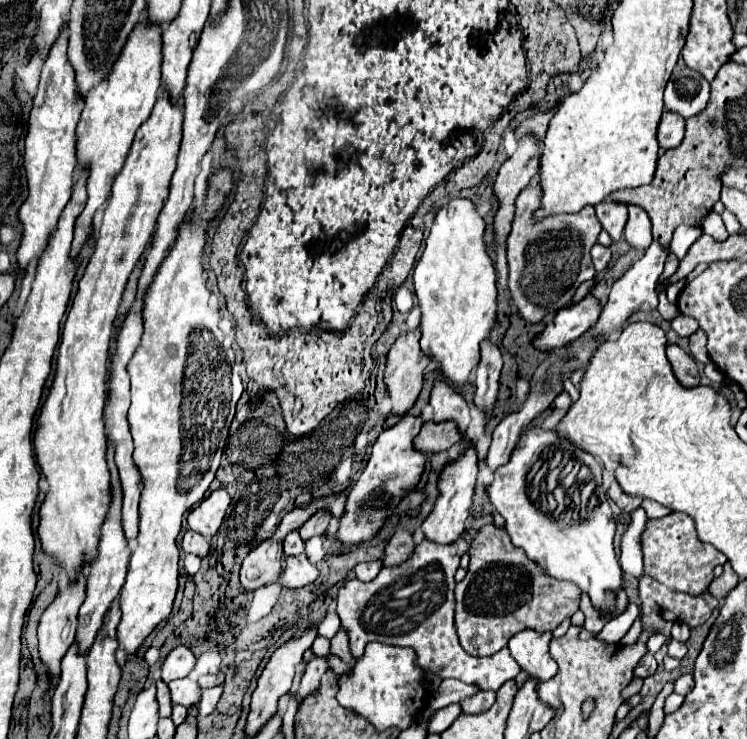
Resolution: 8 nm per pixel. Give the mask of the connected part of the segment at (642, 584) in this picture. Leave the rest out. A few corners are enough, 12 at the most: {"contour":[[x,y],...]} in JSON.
{"contour":[[639,576],[641,614],[691,628],[717,608],[709,592],[689,596]]}

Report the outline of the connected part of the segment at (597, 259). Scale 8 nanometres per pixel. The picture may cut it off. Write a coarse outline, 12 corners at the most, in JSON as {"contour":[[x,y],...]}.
{"contour":[[595,244],[591,258],[597,274],[607,268],[611,260],[611,250]]}

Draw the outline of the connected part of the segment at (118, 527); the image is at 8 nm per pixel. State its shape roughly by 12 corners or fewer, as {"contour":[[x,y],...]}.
{"contour":[[107,444],[111,504],[89,566],[77,644],[89,652],[111,602],[119,596],[131,546],[123,534],[123,490]]}

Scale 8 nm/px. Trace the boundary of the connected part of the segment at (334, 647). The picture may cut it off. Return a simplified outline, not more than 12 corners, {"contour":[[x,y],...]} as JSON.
{"contour":[[341,630],[331,640],[331,654],[343,662],[351,662],[353,656],[347,648],[347,636]]}

